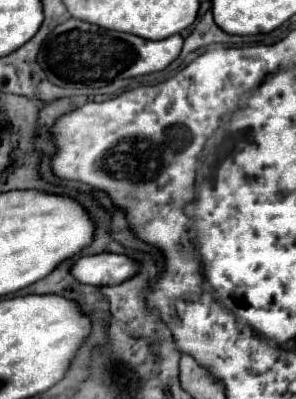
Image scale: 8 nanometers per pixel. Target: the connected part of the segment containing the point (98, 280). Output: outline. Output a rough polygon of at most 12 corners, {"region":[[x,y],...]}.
{"region":[[122,254],[82,256],[70,274],[90,286],[134,276],[138,264]]}

